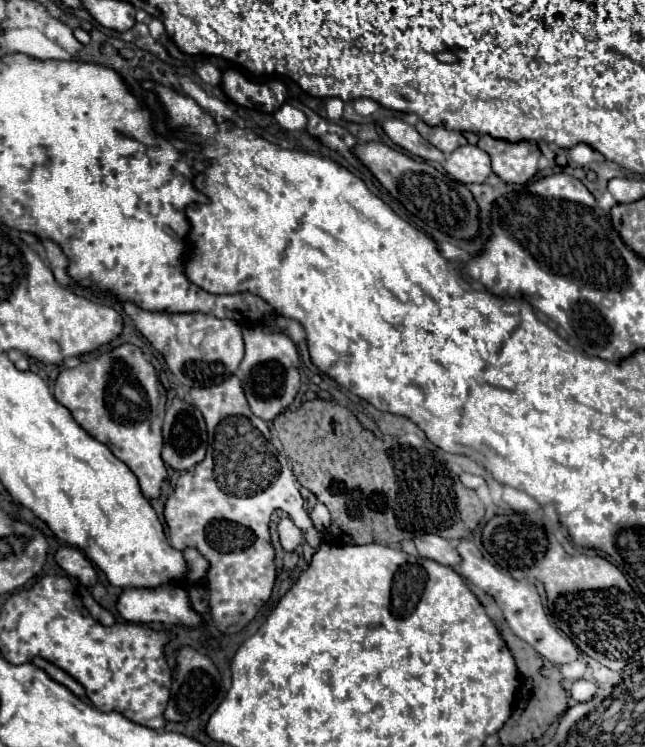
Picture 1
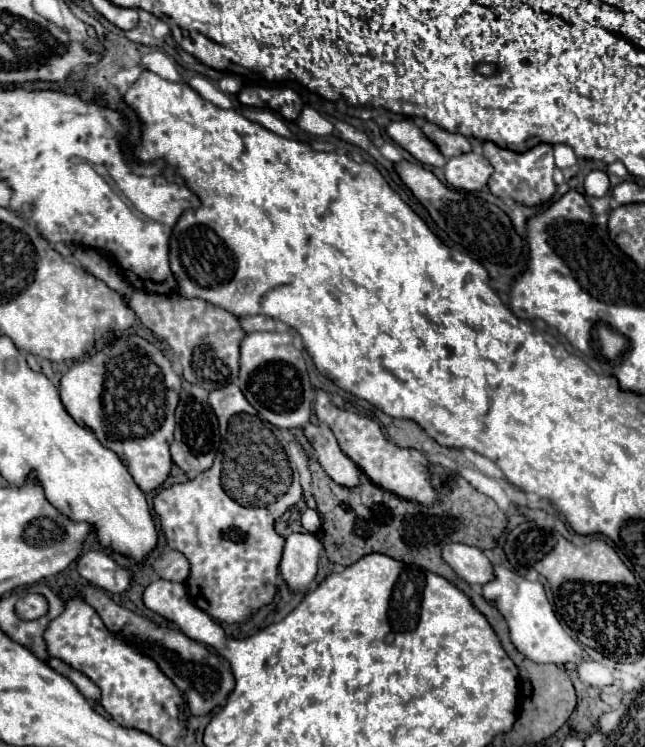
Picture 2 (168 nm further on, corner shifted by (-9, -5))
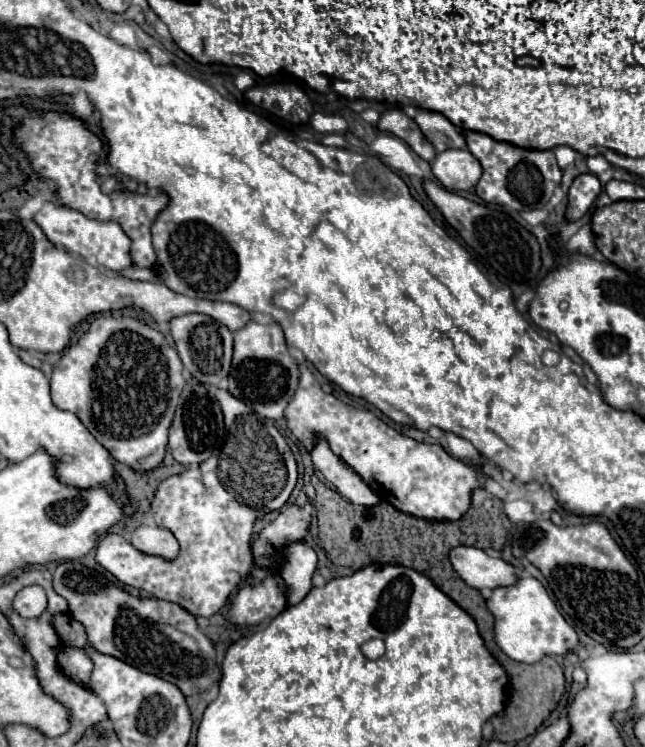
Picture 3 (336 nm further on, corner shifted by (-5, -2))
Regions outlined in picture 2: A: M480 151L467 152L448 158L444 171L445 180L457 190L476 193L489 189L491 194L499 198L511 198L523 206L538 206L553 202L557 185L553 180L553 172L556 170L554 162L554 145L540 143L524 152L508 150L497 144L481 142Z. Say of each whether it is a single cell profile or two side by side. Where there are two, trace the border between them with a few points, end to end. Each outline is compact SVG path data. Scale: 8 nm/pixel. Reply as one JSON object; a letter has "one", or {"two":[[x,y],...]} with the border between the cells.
{"A":{"two":[[480,151],[493,170],[485,185],[486,187]]}}

